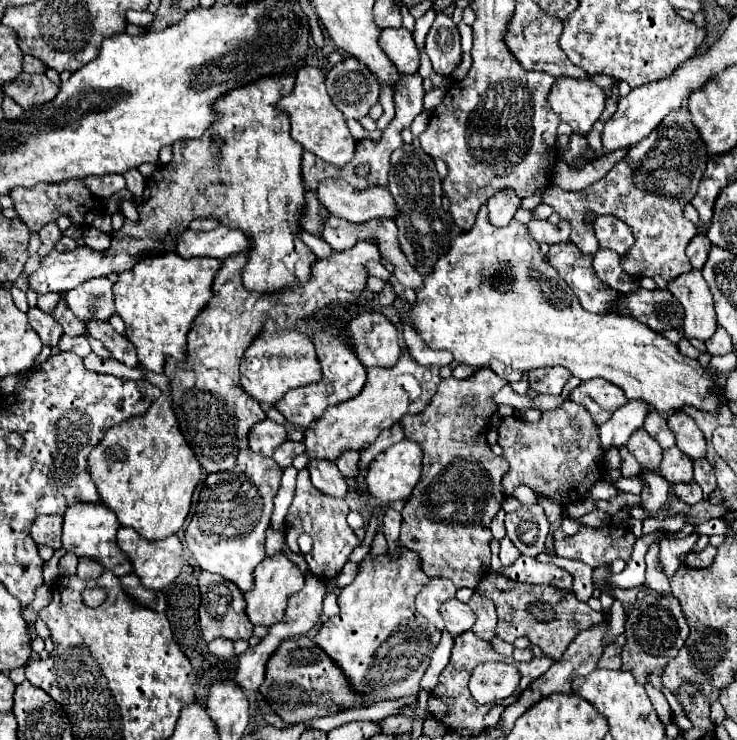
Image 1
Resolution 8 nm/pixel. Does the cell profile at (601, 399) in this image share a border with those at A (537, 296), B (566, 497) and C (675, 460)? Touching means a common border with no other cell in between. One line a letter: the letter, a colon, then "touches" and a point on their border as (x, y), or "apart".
A: touches (609, 382)
B: touches (586, 409)
C: apart

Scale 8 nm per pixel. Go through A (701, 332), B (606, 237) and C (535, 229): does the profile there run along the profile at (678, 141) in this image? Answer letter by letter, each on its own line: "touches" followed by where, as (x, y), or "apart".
A: touches (677, 276)
B: touches (627, 224)
C: touches (570, 224)

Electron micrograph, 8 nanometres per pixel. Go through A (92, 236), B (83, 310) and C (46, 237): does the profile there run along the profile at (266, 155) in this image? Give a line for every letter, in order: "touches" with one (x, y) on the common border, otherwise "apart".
A: touches (101, 249)
B: touches (72, 288)
C: touches (49, 252)

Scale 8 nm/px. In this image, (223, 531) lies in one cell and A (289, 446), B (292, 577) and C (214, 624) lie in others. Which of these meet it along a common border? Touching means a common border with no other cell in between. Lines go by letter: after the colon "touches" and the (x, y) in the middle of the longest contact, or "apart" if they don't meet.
A: touches (276, 463)
B: touches (252, 575)
C: touches (224, 578)

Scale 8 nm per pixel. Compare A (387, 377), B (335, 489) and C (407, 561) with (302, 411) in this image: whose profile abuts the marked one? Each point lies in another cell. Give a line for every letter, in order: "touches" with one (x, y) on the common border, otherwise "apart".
A: touches (340, 402)
B: apart
C: apart

